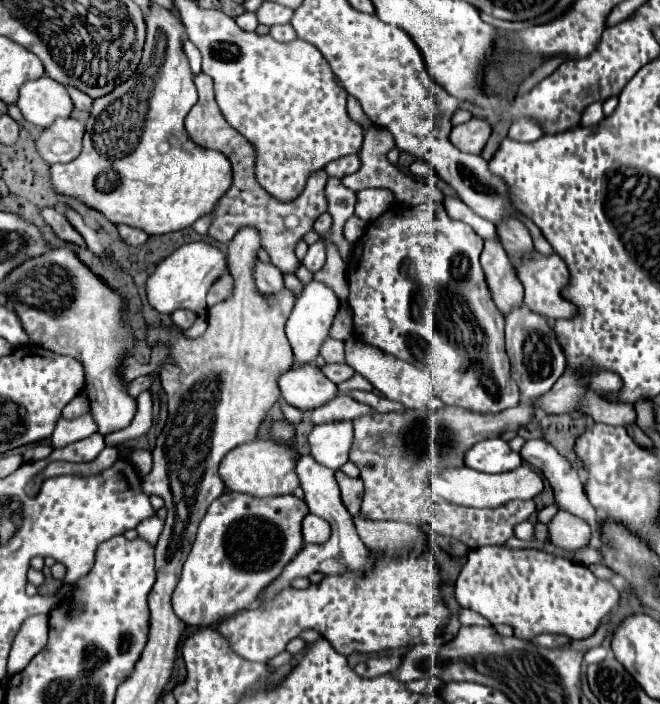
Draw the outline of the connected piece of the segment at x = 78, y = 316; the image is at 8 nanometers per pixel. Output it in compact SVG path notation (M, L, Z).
M50 248L42 256L18 264L4 278L2 292L32 344L68 354L84 364L98 432L110 434L130 426L136 400L126 394L126 382L118 376L118 364L134 344L130 328L122 322L124 298L102 284L70 248Z

